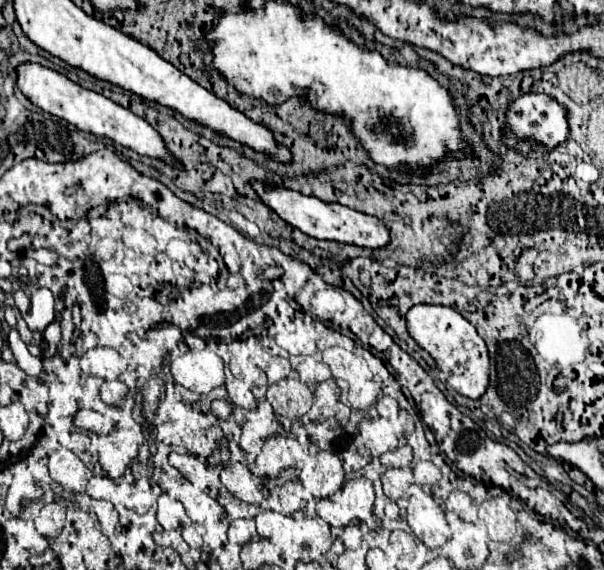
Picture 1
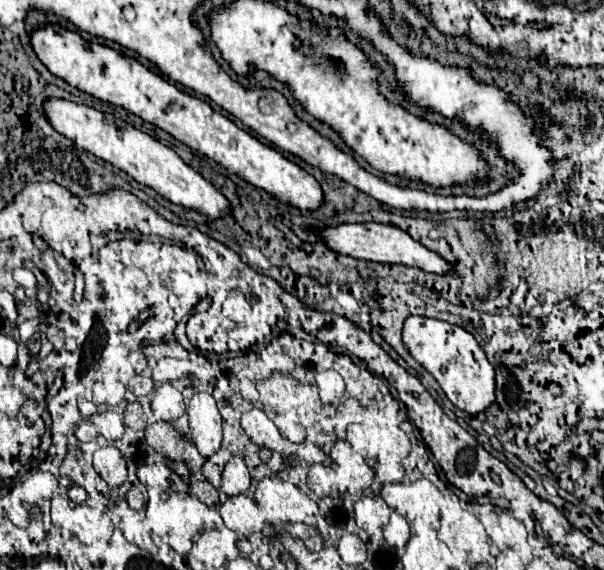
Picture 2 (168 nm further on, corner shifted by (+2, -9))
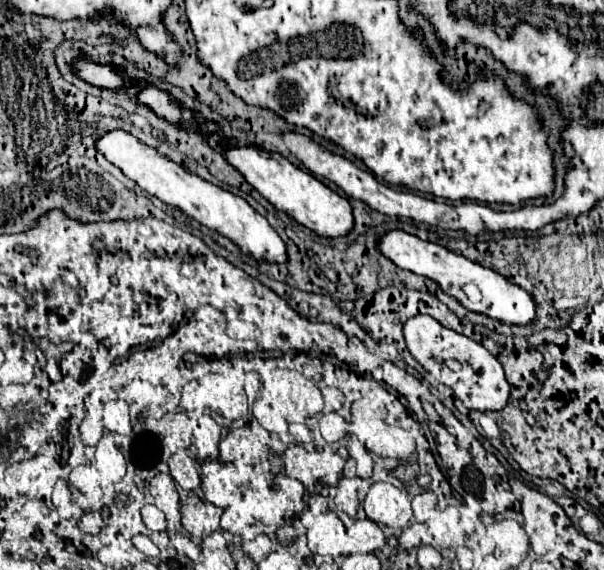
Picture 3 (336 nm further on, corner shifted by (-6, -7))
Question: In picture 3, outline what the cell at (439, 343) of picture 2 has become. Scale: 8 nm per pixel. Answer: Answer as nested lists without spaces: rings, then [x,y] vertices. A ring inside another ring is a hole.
[[[427,314],[413,316],[403,326],[405,342],[413,358],[441,384],[453,388],[455,396],[465,404],[469,410],[501,410],[509,400],[509,382],[503,374],[499,360],[479,342],[457,334],[441,326],[435,318]]]

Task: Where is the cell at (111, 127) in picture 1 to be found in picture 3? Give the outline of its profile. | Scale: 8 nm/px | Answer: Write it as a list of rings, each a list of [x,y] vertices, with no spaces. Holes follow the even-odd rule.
[[[109,130],[95,142],[95,146],[111,164],[121,168],[127,178],[137,182],[151,196],[157,196],[165,204],[183,210],[187,216],[195,218],[197,222],[205,224],[207,228],[217,230],[219,234],[231,238],[233,242],[237,242],[243,248],[243,252],[255,256],[257,260],[269,260],[269,262],[285,262],[287,260],[285,244],[279,238],[279,234],[243,198],[203,180],[197,174],[191,174],[183,164],[177,164],[169,156],[161,154],[157,148],[147,146],[145,142],[135,138],[131,132]]]

